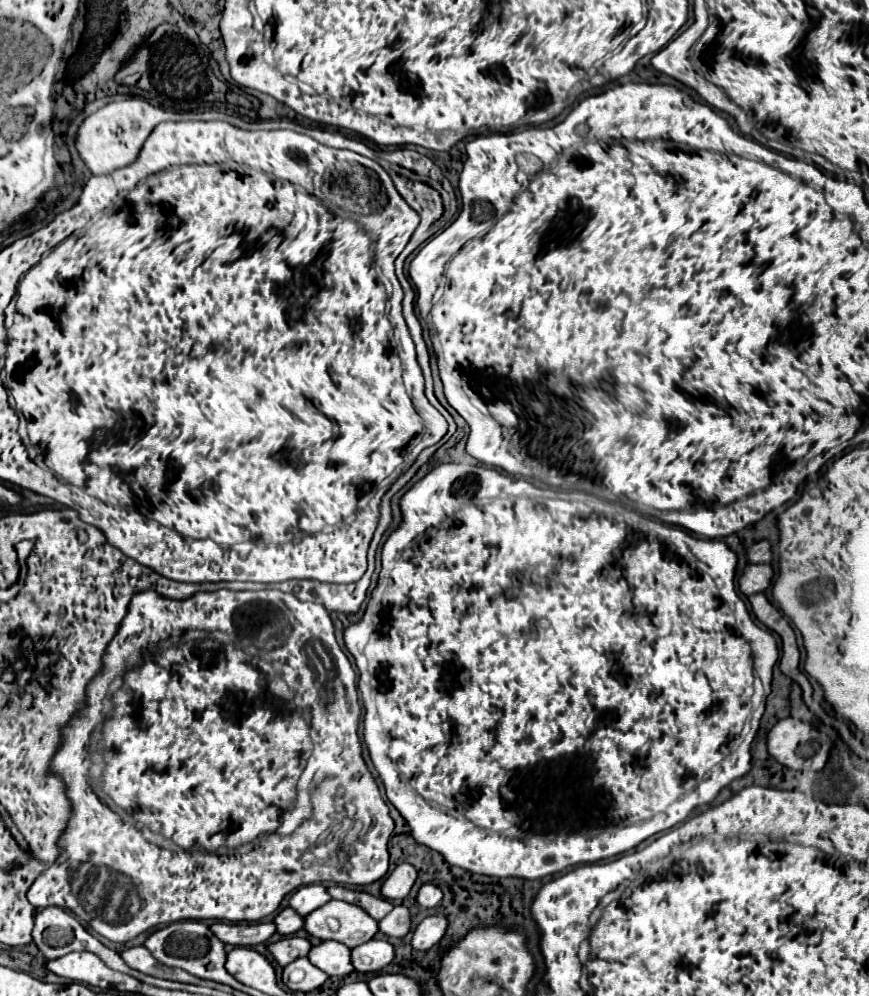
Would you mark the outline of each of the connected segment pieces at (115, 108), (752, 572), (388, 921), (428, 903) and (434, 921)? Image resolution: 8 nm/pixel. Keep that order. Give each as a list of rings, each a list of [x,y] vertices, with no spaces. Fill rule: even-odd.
[[[142,98],[110,102],[108,106],[100,108],[98,112],[94,112],[92,116],[88,116],[82,122],[82,126],[78,128],[78,136],[76,136],[76,148],[92,174],[106,174],[116,168],[124,168],[124,166],[132,164],[140,154],[144,140],[150,136],[150,132],[160,122],[184,120],[184,118],[186,116],[182,116],[182,114],[168,112],[160,106],[152,106],[150,102],[146,102]]]
[[[748,564],[740,576],[740,590],[746,596],[764,592],[766,588],[772,586],[774,580],[774,568],[770,564]]]
[[[396,906],[386,918],[382,918],[378,922],[380,926],[380,932],[384,932],[386,936],[396,936],[396,938],[402,938],[410,932],[410,910],[406,906]]]
[[[424,884],[424,886],[420,888],[416,900],[418,900],[418,904],[424,906],[424,908],[434,908],[434,906],[438,906],[440,900],[442,900],[442,890],[440,890],[438,886],[434,886],[434,884]]]
[[[428,916],[420,922],[420,926],[414,932],[412,946],[416,950],[430,950],[434,944],[438,944],[448,930],[448,918],[446,916]]]

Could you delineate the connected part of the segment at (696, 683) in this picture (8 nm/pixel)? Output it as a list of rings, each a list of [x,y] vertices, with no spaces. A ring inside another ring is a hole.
[[[440,464],[440,466],[436,466],[436,468],[434,468],[434,470],[430,470],[430,472],[428,472],[428,474],[426,474],[426,476],[424,476],[424,478],[422,478],[422,480],[418,480],[418,482],[416,482],[416,484],[414,484],[414,486],[412,486],[412,488],[408,488],[408,490],[406,490],[406,492],[404,492],[404,496],[402,496],[402,498],[400,498],[400,510],[402,510],[402,520],[400,520],[400,524],[398,524],[398,528],[396,528],[396,530],[392,530],[392,534],[390,534],[390,538],[388,538],[388,540],[386,540],[386,544],[384,544],[384,545],[383,545],[383,547],[382,547],[382,555],[381,555],[381,564],[382,564],[382,569],[381,569],[381,571],[380,571],[380,573],[379,573],[379,578],[378,578],[378,584],[377,584],[377,586],[376,586],[376,587],[375,587],[375,589],[374,589],[374,590],[373,590],[373,591],[372,591],[372,593],[371,593],[371,597],[370,597],[370,599],[369,599],[369,602],[368,602],[368,604],[367,604],[367,608],[366,608],[366,612],[364,612],[364,616],[362,616],[362,620],[358,620],[358,622],[356,622],[356,624],[352,624],[352,626],[348,626],[348,628],[346,628],[346,632],[344,632],[344,642],[346,642],[346,648],[348,648],[348,650],[350,650],[350,654],[352,654],[352,656],[354,656],[354,660],[356,660],[356,666],[358,666],[358,670],[360,670],[360,680],[358,680],[358,690],[360,690],[360,700],[361,700],[361,703],[362,703],[362,706],[363,706],[363,707],[364,707],[364,708],[363,708],[363,710],[364,710],[364,716],[363,716],[363,726],[364,726],[364,729],[363,729],[363,741],[364,741],[364,744],[366,744],[366,748],[368,748],[368,752],[370,752],[370,758],[372,758],[372,764],[374,764],[374,768],[376,768],[376,772],[378,772],[378,776],[380,776],[380,780],[382,780],[382,784],[384,784],[384,790],[386,790],[386,798],[388,798],[388,800],[390,800],[390,802],[392,802],[392,804],[394,804],[394,806],[396,806],[396,810],[398,810],[398,812],[400,812],[400,816],[402,816],[402,818],[404,818],[404,820],[406,820],[406,822],[408,822],[408,826],[410,826],[410,830],[412,830],[412,838],[414,838],[414,840],[416,840],[416,842],[418,842],[418,844],[424,844],[424,846],[428,846],[428,848],[432,848],[432,850],[436,850],[436,852],[440,852],[440,854],[442,854],[442,856],[444,856],[444,858],[446,858],[446,862],[448,862],[448,864],[450,864],[450,866],[458,866],[458,868],[462,868],[462,870],[468,870],[468,872],[474,872],[474,874],[484,874],[484,876],[496,876],[496,878],[524,878],[524,880],[538,880],[538,878],[544,878],[544,876],[550,876],[550,874],[556,874],[556,872],[562,872],[562,870],[566,870],[566,868],[570,868],[570,866],[576,866],[576,864],[590,864],[590,862],[598,862],[598,860],[604,860],[604,858],[614,858],[614,856],[620,856],[620,854],[624,854],[624,852],[628,852],[628,850],[632,850],[632,848],[636,848],[636,846],[638,846],[638,844],[640,844],[640,842],[644,842],[644,840],[646,840],[646,838],[650,838],[650,836],[654,836],[654,834],[658,834],[658,832],[664,832],[664,830],[670,830],[670,828],[674,828],[674,826],[676,826],[676,824],[680,824],[680,822],[684,822],[684,820],[686,820],[686,818],[688,818],[688,814],[690,814],[690,812],[692,812],[692,810],[694,810],[694,808],[696,808],[696,806],[700,806],[700,804],[708,804],[708,802],[712,802],[712,800],[714,800],[714,798],[716,798],[716,794],[718,794],[718,792],[720,792],[720,790],[722,790],[722,788],[724,788],[724,786],[728,786],[728,784],[730,784],[730,782],[732,782],[732,780],[736,780],[736,778],[740,778],[740,776],[744,776],[744,774],[746,774],[746,772],[748,772],[748,770],[750,770],[750,768],[752,768],[752,752],[750,752],[750,746],[752,746],[752,742],[754,742],[754,738],[756,738],[756,732],[758,732],[758,724],[760,724],[760,718],[762,718],[762,712],[764,712],[764,702],[762,702],[762,704],[760,704],[760,706],[758,706],[758,708],[756,708],[756,710],[754,710],[754,713],[752,713],[752,694],[754,694],[754,678],[755,678],[755,675],[756,675],[756,674],[758,674],[758,676],[760,676],[760,680],[761,680],[761,682],[762,682],[762,685],[763,685],[763,687],[764,687],[764,694],[765,694],[765,695],[766,695],[766,697],[767,697],[767,696],[768,696],[768,695],[769,695],[769,694],[770,694],[770,693],[771,693],[771,685],[772,685],[772,670],[774,670],[774,666],[776,666],[776,662],[778,662],[778,658],[780,658],[780,654],[778,654],[778,644],[776,644],[776,638],[774,638],[774,636],[772,636],[772,632],[770,632],[770,630],[768,630],[768,628],[764,628],[764,626],[760,626],[760,624],[756,624],[756,622],[754,622],[754,620],[752,620],[752,618],[750,618],[750,614],[748,614],[748,610],[746,610],[746,606],[744,606],[744,602],[742,602],[742,600],[740,600],[740,596],[738,596],[738,594],[736,594],[736,580],[734,580],[734,578],[736,578],[736,566],[738,566],[738,554],[736,554],[736,552],[734,552],[734,550],[730,550],[730,546],[728,546],[728,544],[726,544],[726,542],[722,542],[722,540],[700,540],[700,538],[694,538],[694,535],[693,535],[693,534],[692,534],[692,533],[690,533],[690,532],[688,532],[688,531],[686,531],[686,530],[685,530],[685,529],[682,529],[682,528],[680,528],[680,527],[677,527],[677,526],[666,526],[666,524],[660,524],[660,522],[652,522],[652,520],[648,520],[648,518],[644,518],[644,516],[640,516],[640,514],[638,514],[638,512],[634,512],[634,510],[628,510],[628,508],[624,508],[624,506],[622,506],[622,504],[616,504],[616,502],[606,502],[606,500],[600,500],[600,498],[596,498],[596,496],[590,496],[590,494],[584,494],[584,492],[554,492],[554,490],[548,490],[548,488],[536,488],[536,486],[534,486],[534,484],[530,484],[530,482],[526,482],[526,480],[510,480],[510,478],[508,478],[508,476],[504,476],[504,474],[500,474],[500,472],[496,472],[496,470],[490,470],[490,468],[484,468],[484,466],[468,466],[468,464]],[[660,532],[664,532],[664,534],[672,534],[672,536],[678,536],[678,534],[680,534],[680,538],[682,538],[682,540],[683,540],[683,542],[670,542],[670,536],[668,536],[668,538],[664,538],[664,536],[662,536],[662,534],[660,534]],[[732,612],[734,612],[734,614],[736,614],[736,630],[738,630],[738,632],[740,632],[740,634],[742,634],[742,636],[744,636],[744,638],[746,638],[746,640],[748,640],[748,642],[744,642],[744,638],[740,638],[740,634],[736,634],[736,630],[734,630],[734,614],[732,614]],[[740,734],[742,734],[742,739],[744,739],[744,742],[742,742],[742,744],[740,744],[740,746],[738,746],[738,748],[734,748],[734,746],[732,746],[732,744],[734,744],[734,740],[736,740],[736,738],[738,738],[738,736],[740,736]]]

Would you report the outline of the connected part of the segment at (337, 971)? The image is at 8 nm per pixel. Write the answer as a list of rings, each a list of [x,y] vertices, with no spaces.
[[[334,940],[320,942],[318,946],[312,948],[312,954],[308,954],[308,958],[328,976],[346,976],[354,972],[352,950],[342,942],[334,942]]]

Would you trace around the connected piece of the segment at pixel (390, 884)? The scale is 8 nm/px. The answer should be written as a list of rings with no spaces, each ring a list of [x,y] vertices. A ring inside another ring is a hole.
[[[398,864],[394,872],[388,876],[388,880],[382,884],[382,896],[388,900],[400,900],[408,896],[416,878],[418,878],[418,872],[412,864]]]

